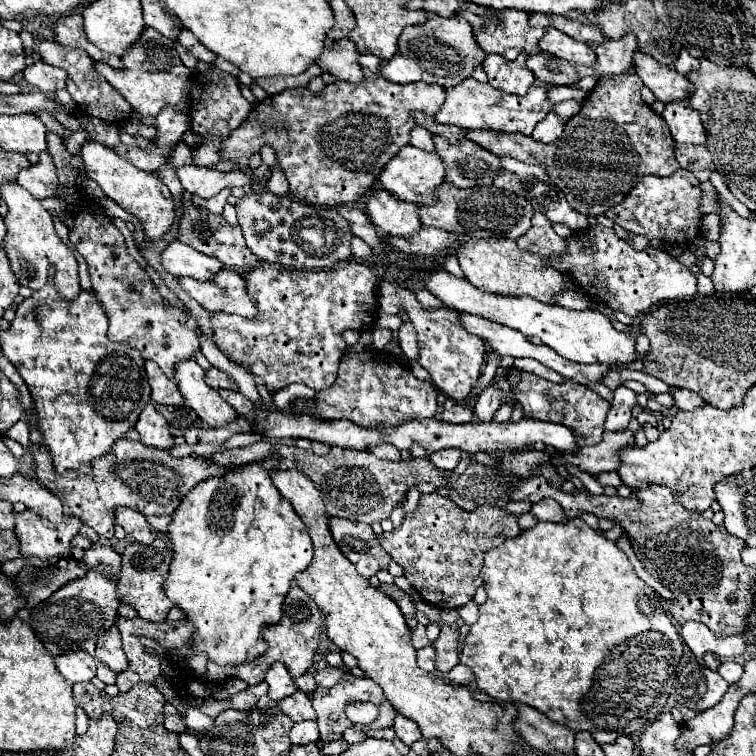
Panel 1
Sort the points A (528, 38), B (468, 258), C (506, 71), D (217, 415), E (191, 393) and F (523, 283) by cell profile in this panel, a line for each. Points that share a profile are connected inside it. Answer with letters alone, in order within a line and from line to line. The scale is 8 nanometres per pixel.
A
B F
C
D E

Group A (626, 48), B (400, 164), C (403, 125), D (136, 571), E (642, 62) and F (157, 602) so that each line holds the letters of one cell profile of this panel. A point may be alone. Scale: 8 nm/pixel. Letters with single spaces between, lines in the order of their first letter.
A
B
C
D F
E

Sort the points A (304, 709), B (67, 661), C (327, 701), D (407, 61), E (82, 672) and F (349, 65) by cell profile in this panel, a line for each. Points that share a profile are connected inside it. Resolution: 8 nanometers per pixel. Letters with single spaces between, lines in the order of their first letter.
A
B E
C
D
F

